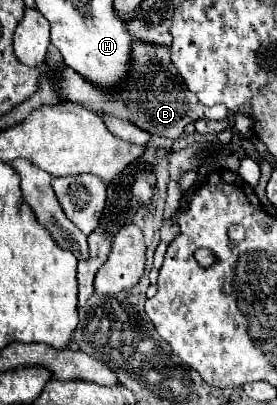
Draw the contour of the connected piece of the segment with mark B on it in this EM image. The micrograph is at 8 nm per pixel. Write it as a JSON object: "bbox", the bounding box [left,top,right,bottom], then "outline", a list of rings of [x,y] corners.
{"bbox":[59,42,227,138],"outline":[[[133,42],[133,74],[129,78],[129,86],[121,90],[121,94],[101,94],[95,86],[89,86],[75,70],[61,70],[59,74],[61,86],[69,94],[69,102],[81,104],[93,112],[109,112],[121,118],[131,120],[139,128],[167,138],[179,138],[183,128],[189,122],[199,118],[207,120],[221,120],[227,118],[225,106],[201,106],[181,82],[177,82],[177,74],[173,74],[173,66],[169,66],[169,52],[163,46],[145,46],[143,42]]]}

